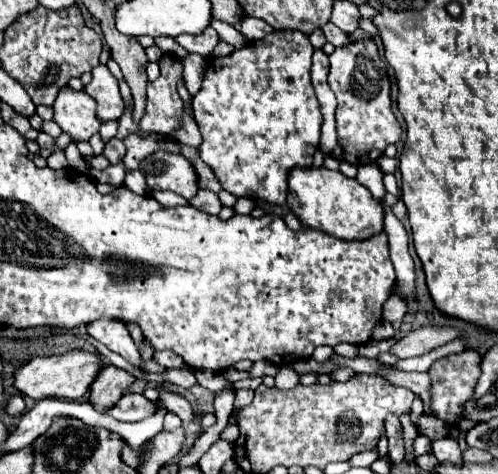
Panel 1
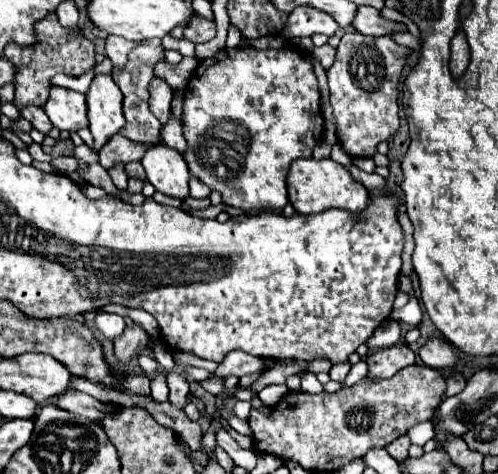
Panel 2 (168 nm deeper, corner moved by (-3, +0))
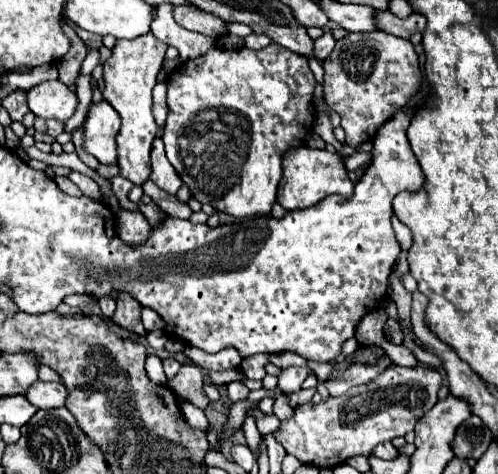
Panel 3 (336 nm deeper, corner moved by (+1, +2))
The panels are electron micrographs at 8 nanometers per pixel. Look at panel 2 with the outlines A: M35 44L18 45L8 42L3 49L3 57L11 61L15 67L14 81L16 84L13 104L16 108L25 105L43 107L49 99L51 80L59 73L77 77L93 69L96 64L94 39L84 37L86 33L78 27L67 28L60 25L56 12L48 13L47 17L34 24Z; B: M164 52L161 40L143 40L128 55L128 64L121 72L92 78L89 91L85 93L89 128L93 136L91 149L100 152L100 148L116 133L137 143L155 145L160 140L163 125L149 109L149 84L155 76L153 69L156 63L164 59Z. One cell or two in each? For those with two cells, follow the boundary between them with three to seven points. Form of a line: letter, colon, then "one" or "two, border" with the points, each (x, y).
A: one
B: two, border (111, 73), (123, 97), (122, 111), (124, 124), (119, 132)

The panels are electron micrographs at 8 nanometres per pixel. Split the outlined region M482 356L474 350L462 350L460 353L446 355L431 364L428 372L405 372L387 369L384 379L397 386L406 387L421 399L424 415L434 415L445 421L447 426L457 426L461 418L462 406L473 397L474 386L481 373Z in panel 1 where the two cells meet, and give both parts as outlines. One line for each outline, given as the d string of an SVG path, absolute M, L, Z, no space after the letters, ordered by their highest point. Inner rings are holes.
M462 350L434 361L428 369L431 377L431 410L434 416L445 421L447 426L457 426L462 421L462 406L473 397L474 386L481 373L481 360L482 356L474 350Z
M387 369L384 379L397 386L406 387L421 399L424 415L434 415L431 410L431 377L428 372L405 372Z

